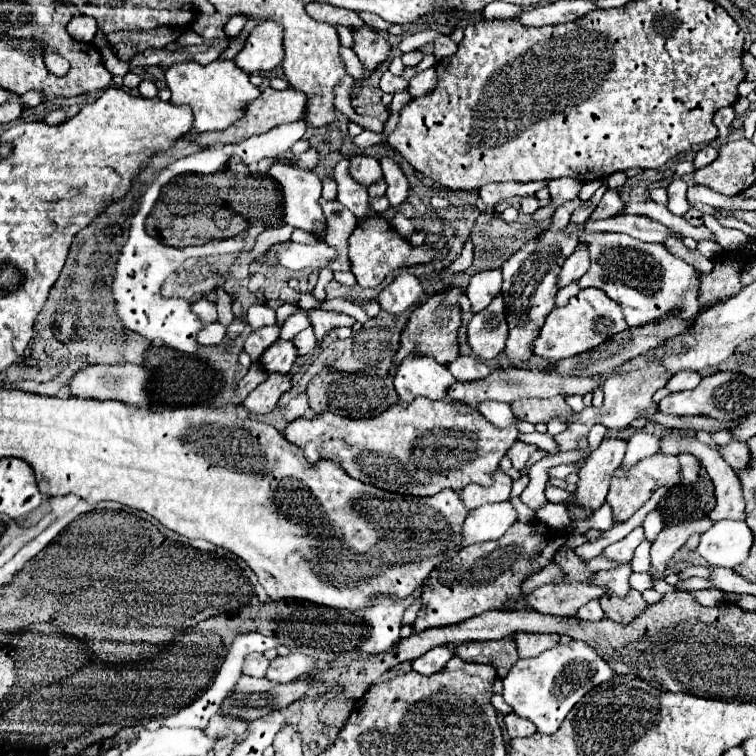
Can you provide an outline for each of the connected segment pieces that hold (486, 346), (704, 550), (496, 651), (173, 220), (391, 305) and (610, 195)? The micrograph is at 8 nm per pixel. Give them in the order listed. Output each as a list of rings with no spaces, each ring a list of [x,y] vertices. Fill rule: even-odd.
[[[498,294],[482,312],[474,314],[474,318],[470,320],[468,344],[478,358],[490,360],[504,350],[506,338],[508,338],[506,308],[502,302],[502,294]]]
[[[720,520],[700,536],[700,544],[694,552],[708,564],[734,568],[746,560],[750,546],[752,532],[746,522]]]
[[[506,636],[502,640],[462,642],[454,646],[454,656],[468,662],[490,664],[498,670],[498,676],[504,678],[510,672],[510,666],[518,660],[518,650],[514,648],[514,636]]]
[[[180,174],[170,180],[154,206],[154,214],[146,218],[146,232],[156,236],[162,244],[184,248],[190,244],[206,244],[210,240],[224,240],[232,238],[242,230],[248,230],[254,222],[262,226],[272,226],[274,222],[282,220],[282,190],[276,180],[270,176],[236,176],[236,174]]]
[[[402,272],[386,288],[382,288],[378,292],[376,300],[382,306],[382,310],[386,310],[390,314],[400,314],[408,306],[420,302],[422,290],[424,288],[422,288],[422,284],[420,284],[420,280],[416,276],[412,276],[408,272]]]
[[[608,190],[602,196],[598,208],[592,212],[592,218],[610,218],[610,216],[616,216],[616,214],[620,214],[622,208],[624,208],[624,202],[620,200],[618,192],[616,190]]]

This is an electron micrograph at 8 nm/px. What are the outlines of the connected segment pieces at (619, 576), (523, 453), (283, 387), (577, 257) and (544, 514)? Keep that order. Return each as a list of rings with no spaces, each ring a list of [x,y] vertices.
[[[620,566],[620,568],[614,568],[614,570],[600,570],[600,572],[596,572],[592,576],[590,584],[606,586],[606,594],[624,598],[628,594],[628,590],[630,590],[630,586],[628,586],[630,572],[632,572],[630,566]]]
[[[516,440],[514,442],[514,448],[510,448],[508,452],[506,452],[506,456],[512,460],[512,466],[516,468],[516,470],[522,470],[526,464],[528,464],[528,460],[530,460],[530,456],[536,452],[536,446],[534,444],[526,444],[526,442],[520,442],[520,440]]]
[[[270,374],[266,382],[262,382],[258,388],[254,388],[246,400],[242,402],[248,410],[256,414],[266,414],[274,410],[278,398],[292,388],[292,376],[290,374]]]
[[[580,242],[578,248],[574,250],[574,254],[566,260],[562,272],[560,272],[560,280],[558,286],[566,286],[572,280],[578,280],[586,270],[590,268],[590,254],[586,254],[586,242]]]
[[[548,502],[542,510],[536,512],[536,518],[556,530],[566,530],[570,526],[570,518],[568,518],[568,512],[566,512],[566,506],[564,504],[552,504]]]

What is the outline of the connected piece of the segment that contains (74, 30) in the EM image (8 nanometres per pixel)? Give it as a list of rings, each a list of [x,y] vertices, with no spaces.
[[[78,14],[78,16],[74,16],[74,18],[70,20],[68,30],[70,30],[72,38],[74,38],[74,40],[78,40],[78,42],[92,42],[92,38],[94,38],[94,34],[96,34],[96,30],[98,30],[98,26],[96,26],[94,18]]]

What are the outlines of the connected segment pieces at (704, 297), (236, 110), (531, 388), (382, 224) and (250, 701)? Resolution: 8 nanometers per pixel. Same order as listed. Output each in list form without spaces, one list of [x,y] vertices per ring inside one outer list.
[[[740,250],[740,252],[730,252],[726,256],[718,256],[714,258],[712,272],[698,274],[698,282],[700,282],[698,314],[706,312],[706,308],[716,306],[718,302],[724,302],[726,298],[732,298],[744,288],[740,266],[744,266],[752,256],[754,256],[752,250]]]
[[[186,60],[172,64],[164,72],[166,86],[172,92],[170,102],[176,106],[190,106],[194,112],[194,128],[198,132],[224,130],[234,120],[242,116],[242,106],[258,98],[260,90],[250,84],[248,76],[232,60],[214,60],[210,64],[200,64],[196,60]]]
[[[508,368],[508,370],[494,370],[486,378],[478,382],[454,382],[448,390],[450,400],[460,400],[472,408],[476,408],[478,402],[482,400],[498,400],[498,402],[514,402],[522,398],[552,398],[558,394],[588,394],[594,392],[604,384],[602,378],[584,378],[584,376],[562,376],[562,374],[546,374],[546,372],[530,372],[530,370],[518,370],[518,368]]]
[[[378,214],[368,218],[362,226],[356,226],[356,230],[348,238],[348,256],[352,262],[352,272],[354,272],[354,276],[362,288],[378,286],[392,270],[396,270],[400,266],[432,262],[432,260],[438,260],[440,256],[446,256],[446,254],[448,254],[448,250],[432,252],[428,244],[410,246],[410,242],[406,238],[402,238],[392,228],[392,224],[388,224],[384,218],[378,218]]]
[[[242,676],[220,710],[234,716],[238,714],[246,720],[256,720],[272,714],[274,710],[288,708],[292,702],[300,700],[312,686],[314,682],[308,676],[286,684],[274,684],[268,678]]]

